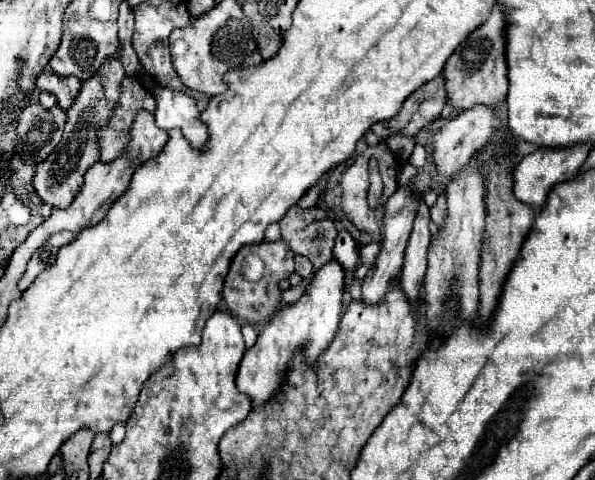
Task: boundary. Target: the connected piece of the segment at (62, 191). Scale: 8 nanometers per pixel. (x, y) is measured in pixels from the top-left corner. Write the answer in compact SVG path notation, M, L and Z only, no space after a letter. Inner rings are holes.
M118 52L94 74L94 78L86 80L82 84L80 96L76 102L68 108L68 122L64 128L64 138L58 144L56 152L46 160L36 166L34 174L34 192L36 196L44 202L50 204L52 208L68 208L74 200L74 196L82 188L82 180L86 170L98 162L98 130L100 126L112 116L118 92L120 92L120 82L124 80L126 72L122 70L122 64L118 62Z

